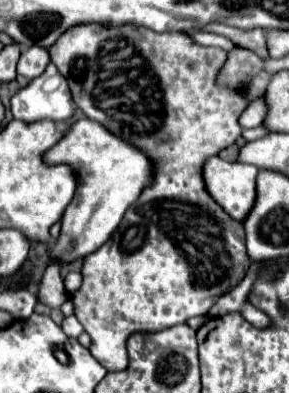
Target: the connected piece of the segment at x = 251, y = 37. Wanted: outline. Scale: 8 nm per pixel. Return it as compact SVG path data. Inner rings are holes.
M209 23L205 27L201 27L199 31L209 31L209 33L219 33L229 37L235 45L239 47L247 47L251 51L255 51L259 57L269 59L267 55L267 47L265 47L265 31L263 29L237 29L237 27L229 27L223 23Z

